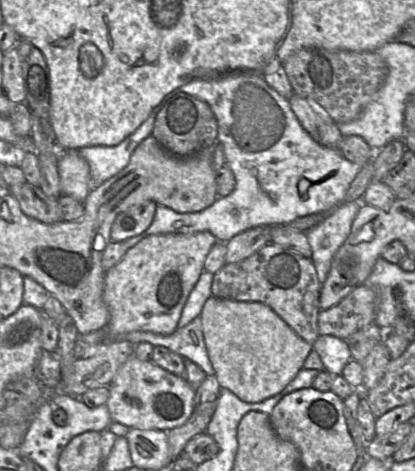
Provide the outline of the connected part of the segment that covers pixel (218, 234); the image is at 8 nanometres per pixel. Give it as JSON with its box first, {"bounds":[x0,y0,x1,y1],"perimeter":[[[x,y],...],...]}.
{"bounds":[77,68,362,284],"perimeter":[[[237,68],[237,70],[232,70],[232,75],[215,79],[194,79],[168,94],[152,110],[140,127],[118,145],[83,147],[77,151],[89,164],[95,188],[118,174],[129,164],[135,148],[151,136],[159,111],[171,97],[183,92],[206,102],[217,120],[217,143],[221,146],[226,164],[236,179],[234,190],[228,196],[218,197],[211,206],[200,212],[179,213],[166,206],[157,205],[151,225],[143,233],[127,239],[125,245],[129,249],[150,235],[190,234],[203,231],[212,233],[218,242],[225,243],[235,235],[257,226],[284,225],[304,216],[327,212],[325,219],[306,233],[312,251],[311,260],[315,266],[318,280],[322,284],[328,275],[334,254],[349,236],[352,223],[360,209],[361,201],[344,202],[344,198],[362,166],[346,160],[338,149],[325,147],[315,141],[300,124],[290,107],[289,99],[271,88],[263,76],[243,76],[243,73],[242,69]]]}

